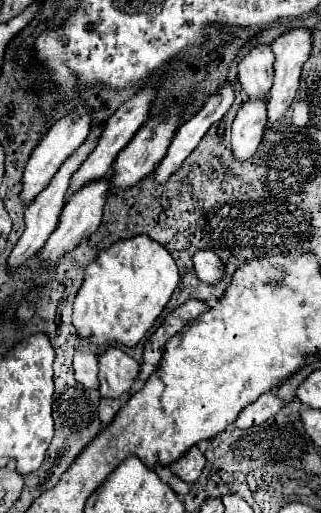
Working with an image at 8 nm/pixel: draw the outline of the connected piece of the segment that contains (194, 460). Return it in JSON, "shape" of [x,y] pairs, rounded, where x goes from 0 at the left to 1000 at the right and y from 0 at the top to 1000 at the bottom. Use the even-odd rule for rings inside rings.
{"shape":[[[598,871],[598,875],[586,875],[555,899],[542,899],[542,903],[530,906],[530,914],[536,914],[536,922],[555,926],[567,938],[604,942],[604,938],[623,930],[636,906],[642,906],[636,883],[629,883],[617,871]]]}

